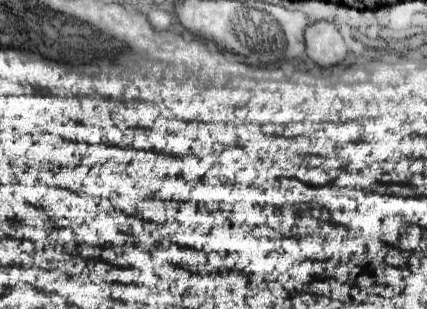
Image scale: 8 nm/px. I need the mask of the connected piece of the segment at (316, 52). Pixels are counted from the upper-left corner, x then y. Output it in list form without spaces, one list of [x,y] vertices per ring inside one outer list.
[[[315,22],[305,30],[307,56],[319,66],[335,66],[347,56],[347,44],[331,22]]]

